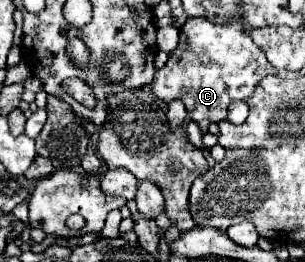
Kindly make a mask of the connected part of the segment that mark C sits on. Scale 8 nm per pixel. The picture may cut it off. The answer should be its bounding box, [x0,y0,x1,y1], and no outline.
[151,18,289,134]

